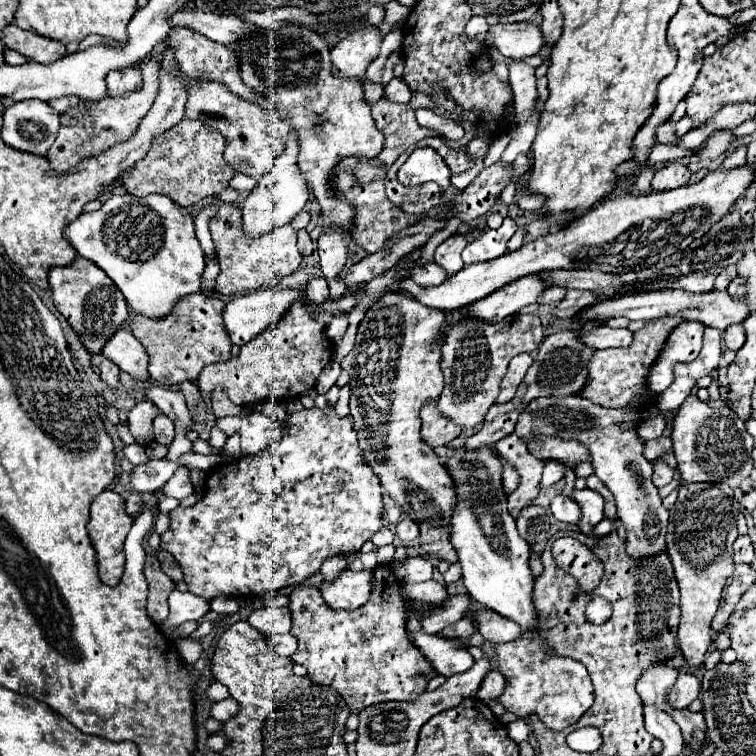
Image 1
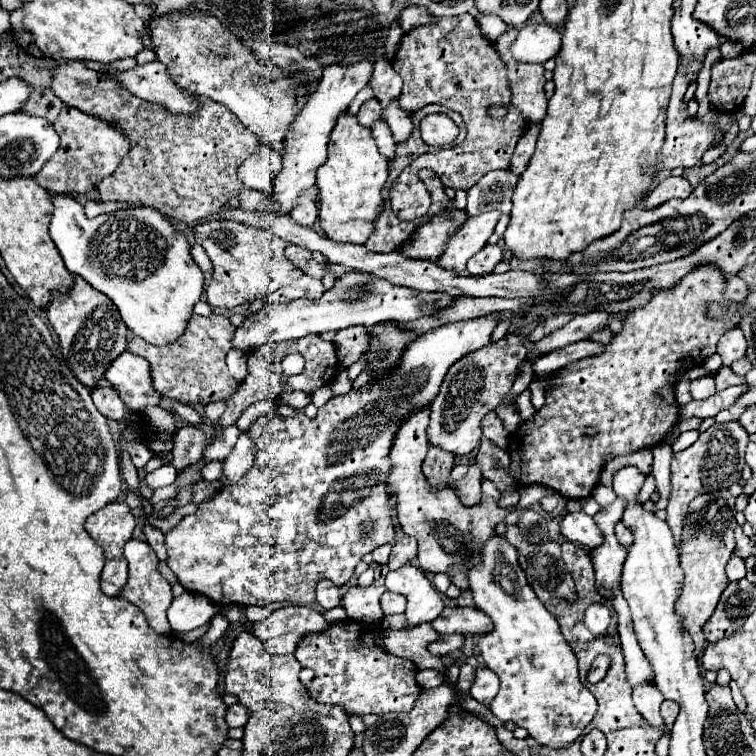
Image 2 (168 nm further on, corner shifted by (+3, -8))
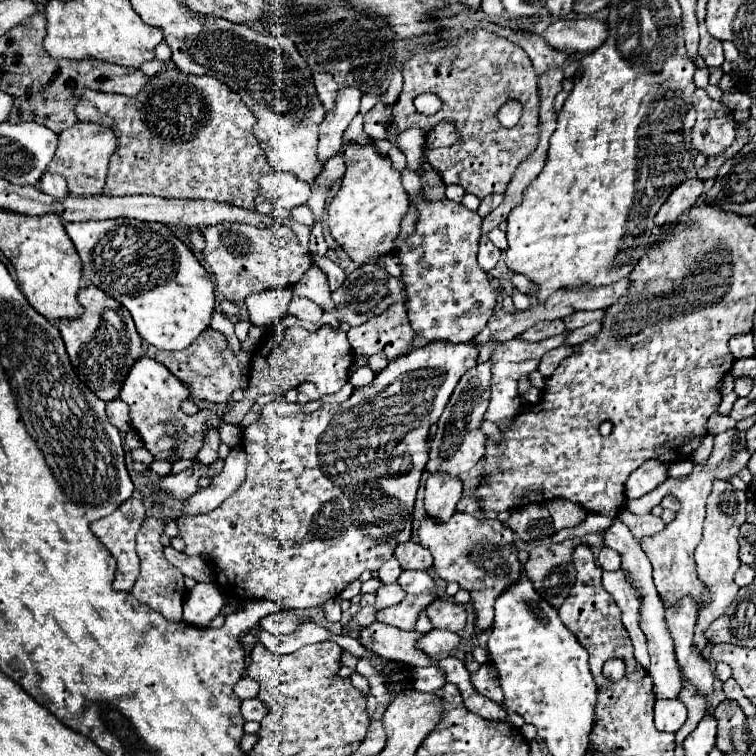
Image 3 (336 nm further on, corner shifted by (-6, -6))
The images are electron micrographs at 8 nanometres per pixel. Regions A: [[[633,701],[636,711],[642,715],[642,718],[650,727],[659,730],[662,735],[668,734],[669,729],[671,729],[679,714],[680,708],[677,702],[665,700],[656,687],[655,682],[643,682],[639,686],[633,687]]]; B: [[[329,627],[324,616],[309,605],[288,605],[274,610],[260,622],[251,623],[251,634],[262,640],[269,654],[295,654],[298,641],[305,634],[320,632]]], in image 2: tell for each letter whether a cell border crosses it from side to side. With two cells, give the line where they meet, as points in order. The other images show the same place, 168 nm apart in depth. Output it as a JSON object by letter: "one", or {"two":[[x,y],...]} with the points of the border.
{"A":{"two":[[665,700],[660,705],[659,713],[668,729]]},"B":{"two":[[302,635],[298,633],[285,633],[272,639],[267,639],[263,643]]}}

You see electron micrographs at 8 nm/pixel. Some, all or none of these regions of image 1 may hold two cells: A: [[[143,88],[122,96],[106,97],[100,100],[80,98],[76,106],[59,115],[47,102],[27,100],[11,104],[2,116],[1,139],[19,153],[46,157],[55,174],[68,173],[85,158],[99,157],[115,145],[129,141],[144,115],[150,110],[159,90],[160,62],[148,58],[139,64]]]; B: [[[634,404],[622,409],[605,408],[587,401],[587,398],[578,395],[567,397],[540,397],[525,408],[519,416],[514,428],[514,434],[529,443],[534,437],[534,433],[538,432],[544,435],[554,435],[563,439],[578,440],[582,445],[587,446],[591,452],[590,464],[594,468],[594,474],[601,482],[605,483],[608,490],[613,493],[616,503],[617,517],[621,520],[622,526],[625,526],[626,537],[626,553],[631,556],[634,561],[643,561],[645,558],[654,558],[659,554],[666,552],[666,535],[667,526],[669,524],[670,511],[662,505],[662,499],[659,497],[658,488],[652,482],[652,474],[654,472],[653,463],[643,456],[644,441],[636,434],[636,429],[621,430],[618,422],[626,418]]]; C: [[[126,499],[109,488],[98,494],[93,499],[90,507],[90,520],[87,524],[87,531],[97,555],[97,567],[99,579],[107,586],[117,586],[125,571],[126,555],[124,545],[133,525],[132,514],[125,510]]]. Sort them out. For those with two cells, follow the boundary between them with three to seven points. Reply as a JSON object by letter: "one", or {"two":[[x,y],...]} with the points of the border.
{"A":{"two":[[60,115],[58,117],[59,129],[54,141],[46,151],[46,156]]},"B":"one","C":"one"}

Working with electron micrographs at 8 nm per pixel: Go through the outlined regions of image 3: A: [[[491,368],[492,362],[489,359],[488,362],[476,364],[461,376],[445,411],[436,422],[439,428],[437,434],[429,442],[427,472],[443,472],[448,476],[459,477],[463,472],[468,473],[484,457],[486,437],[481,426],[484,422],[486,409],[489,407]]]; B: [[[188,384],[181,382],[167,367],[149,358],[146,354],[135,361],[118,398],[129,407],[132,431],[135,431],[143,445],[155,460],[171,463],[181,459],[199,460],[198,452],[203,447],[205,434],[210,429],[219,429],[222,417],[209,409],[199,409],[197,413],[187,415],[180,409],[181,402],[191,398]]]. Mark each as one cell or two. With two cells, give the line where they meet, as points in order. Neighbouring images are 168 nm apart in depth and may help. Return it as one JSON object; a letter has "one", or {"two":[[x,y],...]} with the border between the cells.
{"A":"one","B":"one"}

